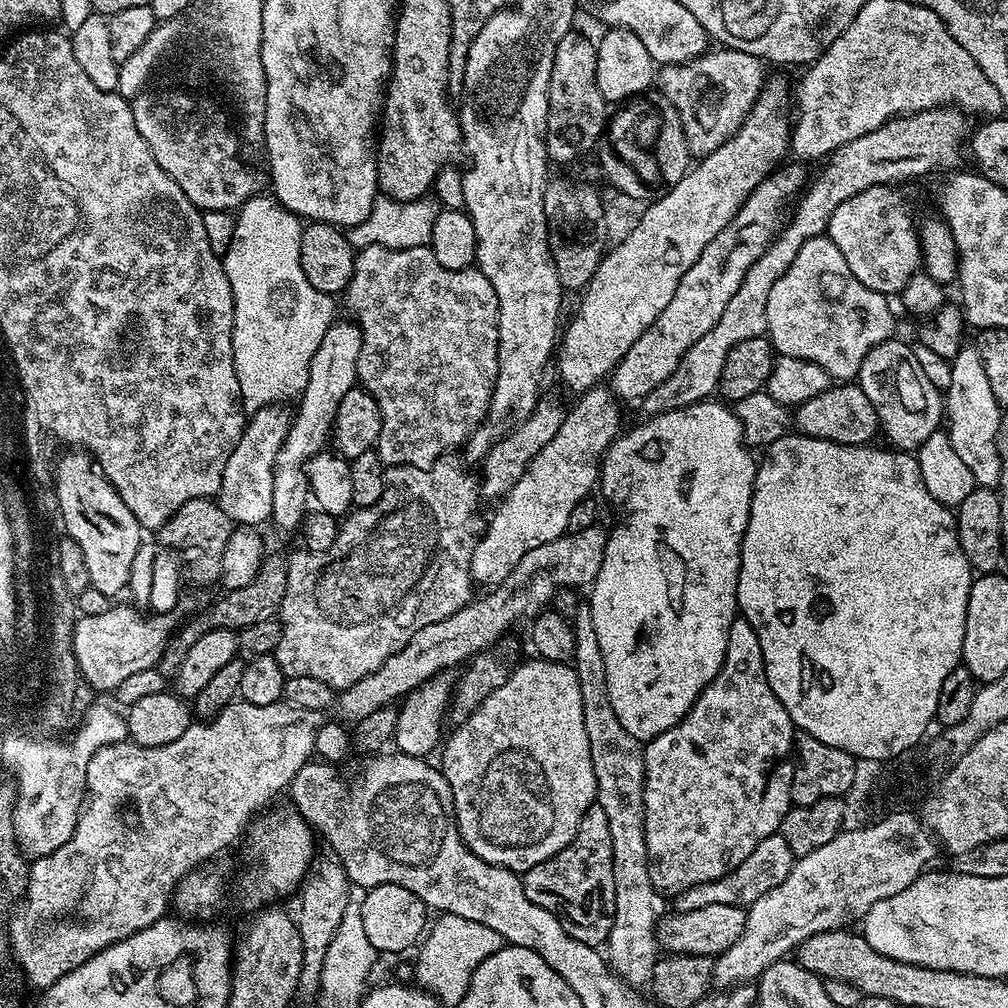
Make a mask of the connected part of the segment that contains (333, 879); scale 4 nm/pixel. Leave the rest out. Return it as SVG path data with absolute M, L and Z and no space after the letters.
M320 854L313 859L308 875L304 877L304 883L298 889L300 909L294 912L294 919L302 938L302 974L298 989L301 997L315 997L319 993L322 962L325 961L330 940L337 933L342 916L346 912L350 881L339 857L335 854L327 855Z

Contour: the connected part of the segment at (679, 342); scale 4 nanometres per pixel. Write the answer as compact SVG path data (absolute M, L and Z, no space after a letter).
M800 162L791 163L765 177L746 198L734 219L706 246L690 270L682 275L673 298L662 310L662 314L658 315L646 334L642 334L642 338L638 338L638 342L634 342L634 346L630 346L630 350L620 359L618 366L610 374L610 388L617 401L643 401L650 390L654 390L659 384L666 382L670 374L674 374L678 362L690 350L690 346L694 346L694 342L698 342L702 334L710 334L710 330L714 330L718 318L722 318L726 302L730 302L738 286L742 286L742 278L746 278L750 268L776 239L777 225L781 223L780 207L805 187L805 165Z

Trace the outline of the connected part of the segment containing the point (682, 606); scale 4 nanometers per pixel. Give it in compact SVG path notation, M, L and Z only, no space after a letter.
M719 399L699 400L685 408L675 408L669 412L660 412L657 416L648 416L645 421L645 424L640 424L629 432L627 429L617 436L604 454L598 488L599 491L604 491L605 498L616 507L620 521L608 532L606 558L602 558L602 570L598 570L598 578L590 586L592 597L587 597L586 600L592 607L594 634L598 634L598 646L602 646L602 662L606 662L606 690L610 694L610 706L614 706L614 714L618 714L618 722L622 722L622 727L641 742L653 740L658 734L673 728L696 705L696 699L718 675L726 658L730 626L738 619L736 591L740 573L740 551L748 525L752 487L758 467L757 461L752 461L753 453L744 442L742 426L735 411Z

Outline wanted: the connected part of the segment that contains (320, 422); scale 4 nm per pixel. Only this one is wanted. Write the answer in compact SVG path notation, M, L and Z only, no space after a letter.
M337 319L322 338L322 346L314 350L314 358L310 358L308 381L304 391L298 397L300 406L294 410L289 433L278 450L274 460L273 482L274 498L271 526L280 532L292 532L305 523L306 513L310 508L308 491L308 459L325 447L332 430L332 419L336 417L338 402L342 402L346 390L357 387L358 354L362 350L362 334L356 322L347 324Z

